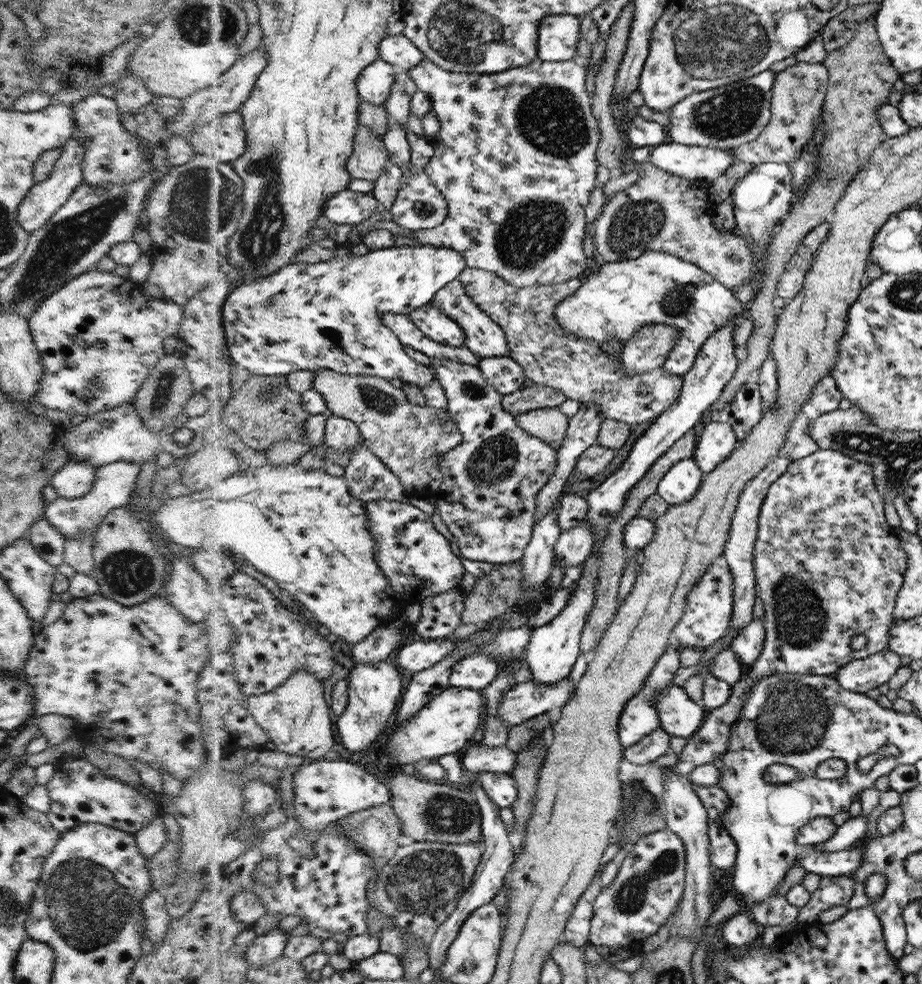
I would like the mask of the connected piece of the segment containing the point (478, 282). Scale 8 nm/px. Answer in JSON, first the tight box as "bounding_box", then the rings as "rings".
{"bounding_box":[457,267,682,425],"rings":[[[467,267],[457,279],[461,280],[462,285],[465,286],[465,292],[472,298],[474,304],[479,306],[504,329],[511,357],[517,364],[522,366],[528,383],[549,386],[556,390],[560,389],[560,392],[563,392],[566,398],[579,400],[582,403],[595,402],[600,406],[605,418],[630,425],[653,422],[658,415],[661,415],[667,408],[672,407],[678,395],[681,394],[682,376],[670,375],[664,369],[664,366],[660,366],[654,371],[630,376],[626,373],[626,369],[622,369],[620,356],[610,359],[609,355],[605,354],[598,344],[568,334],[561,327],[561,324],[557,323],[554,316],[555,308],[558,304],[564,302],[566,296],[572,296],[574,292],[579,290],[582,286],[580,278],[576,277],[572,280],[566,280],[566,283],[554,284],[548,287],[534,285],[518,288],[506,283],[506,280],[494,272]]]}

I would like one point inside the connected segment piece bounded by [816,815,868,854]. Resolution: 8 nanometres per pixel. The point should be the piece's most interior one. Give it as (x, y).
(853, 831)

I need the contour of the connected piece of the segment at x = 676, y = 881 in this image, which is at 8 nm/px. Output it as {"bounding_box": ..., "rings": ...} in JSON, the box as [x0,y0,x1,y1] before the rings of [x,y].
{"bounding_box":[588,829,688,951],"rings":[[[664,829],[640,838],[633,852],[623,854],[614,882],[602,888],[594,901],[588,942],[639,951],[641,941],[656,934],[679,907],[688,875],[687,860],[688,850],[677,833]]]}

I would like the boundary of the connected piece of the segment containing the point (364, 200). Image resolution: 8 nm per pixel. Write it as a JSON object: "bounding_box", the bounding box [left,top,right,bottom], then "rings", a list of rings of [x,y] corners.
{"bounding_box":[324,189,380,225],"rings":[[[348,189],[332,196],[326,202],[324,216],[335,224],[358,225],[372,218],[380,203],[374,190],[362,193]]]}

